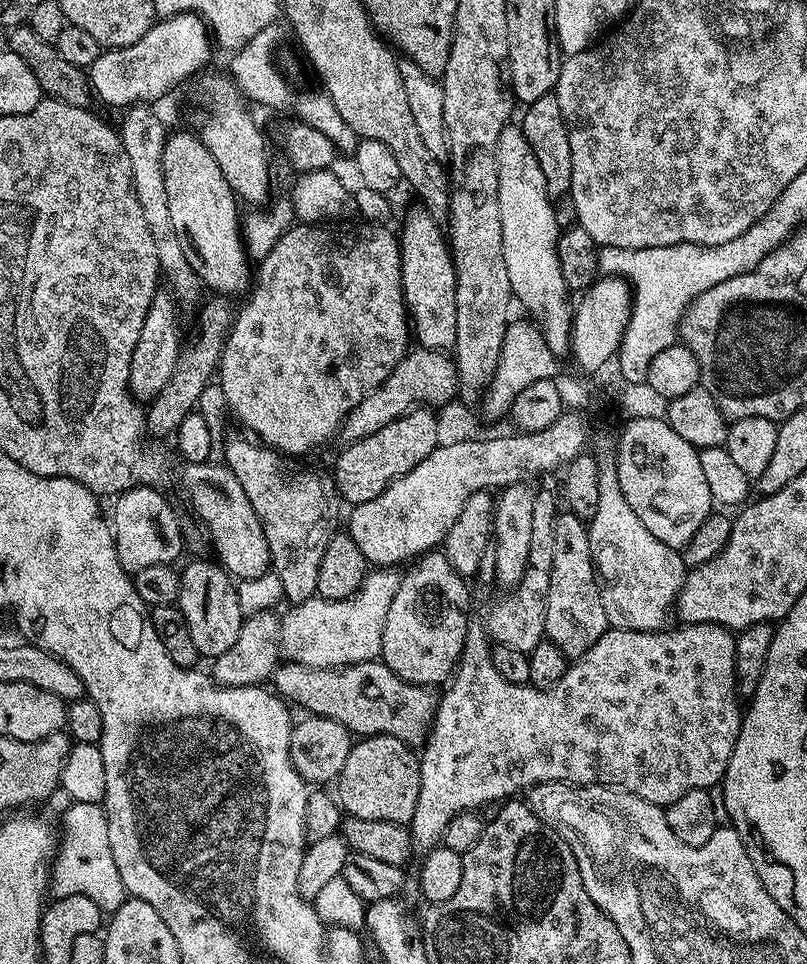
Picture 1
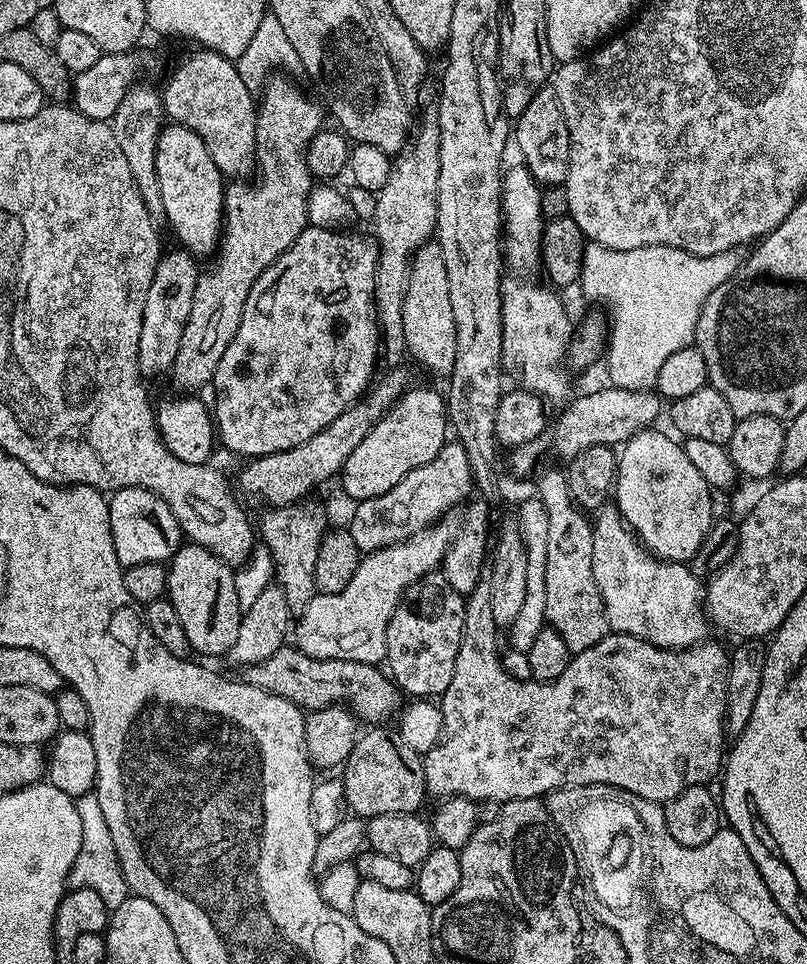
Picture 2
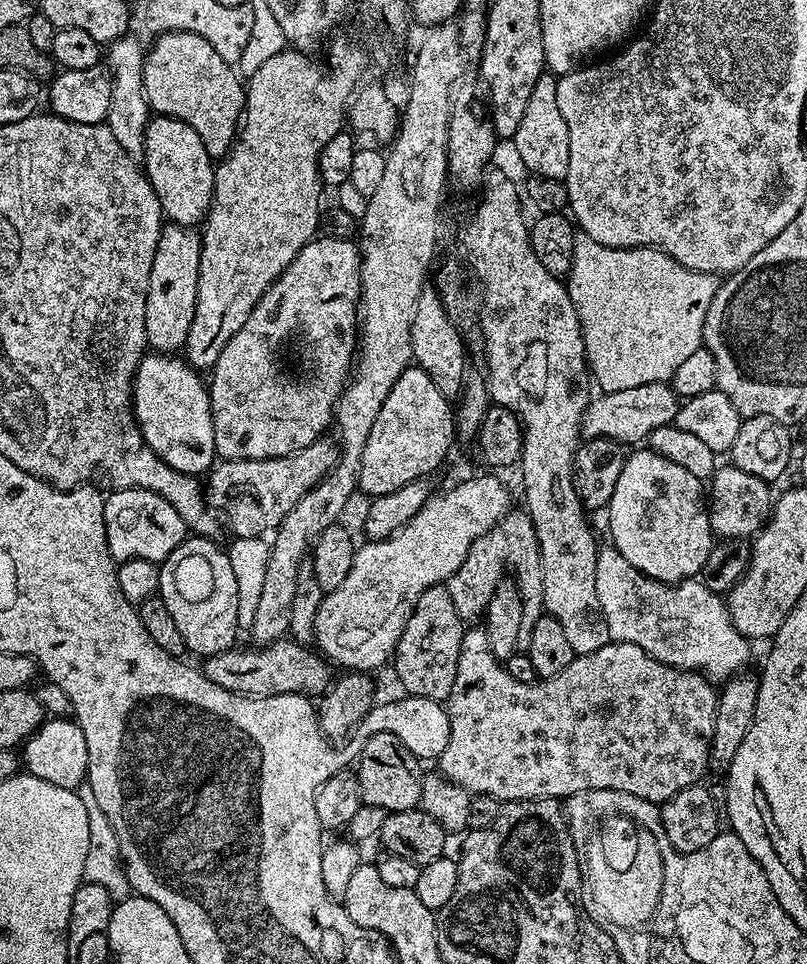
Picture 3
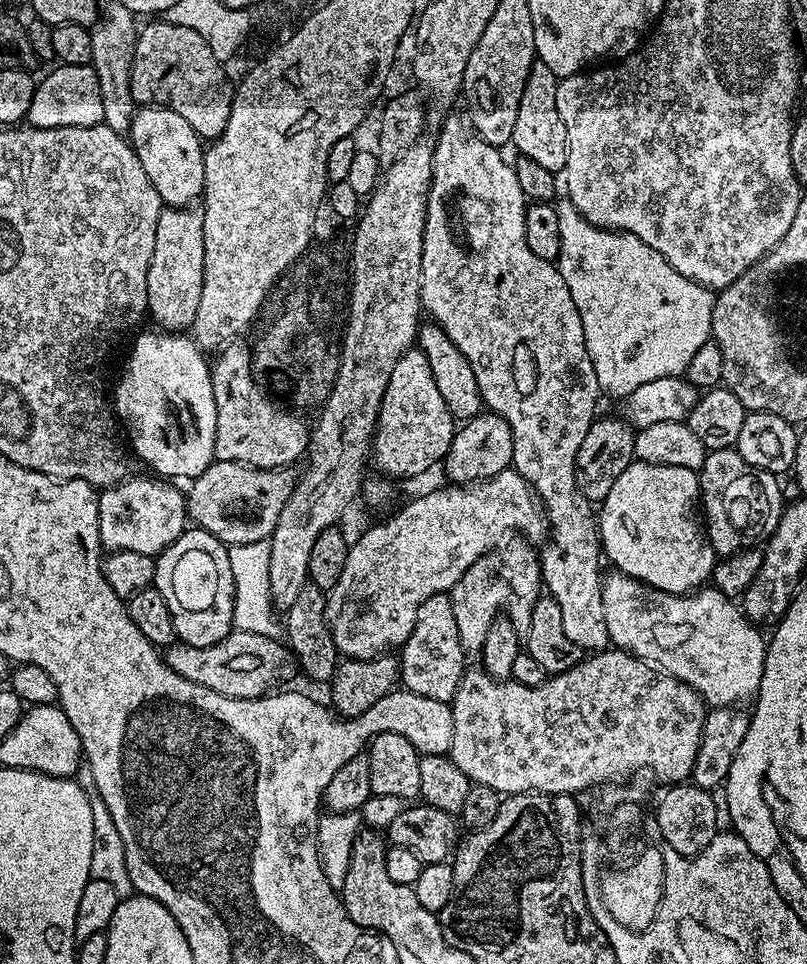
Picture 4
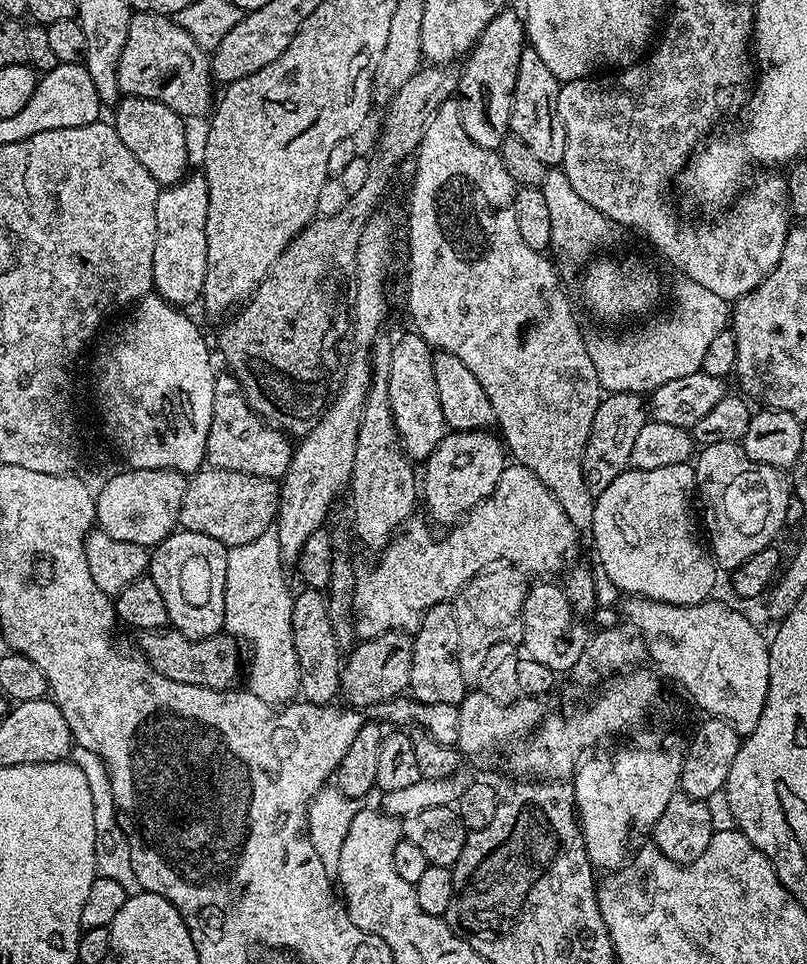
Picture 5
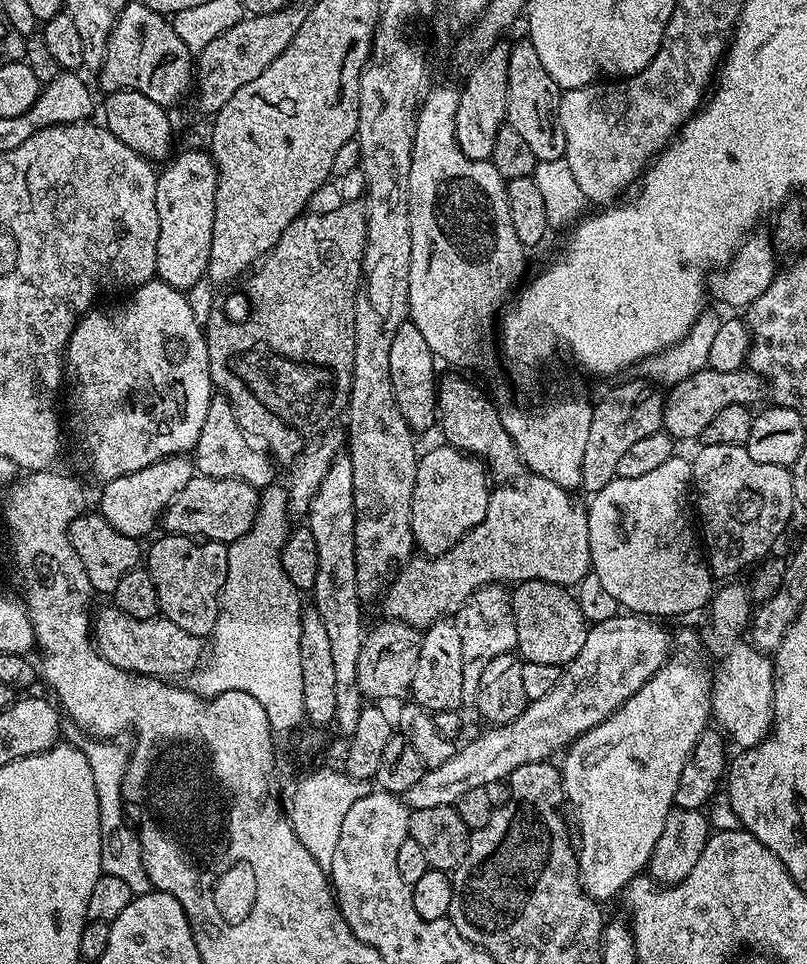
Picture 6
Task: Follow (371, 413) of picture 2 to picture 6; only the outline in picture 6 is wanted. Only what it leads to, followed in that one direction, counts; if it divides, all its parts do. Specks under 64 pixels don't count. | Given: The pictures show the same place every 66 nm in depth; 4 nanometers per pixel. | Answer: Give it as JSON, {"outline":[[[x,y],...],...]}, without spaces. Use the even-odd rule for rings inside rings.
{"outline":[[[199,474],[193,475],[190,482],[186,482],[186,490],[182,490],[168,504],[162,517],[162,528],[165,533],[174,536],[191,536],[201,540],[218,540],[227,546],[234,540],[240,540],[256,524],[256,515],[262,510],[262,496],[253,484],[244,480],[230,478],[210,478]]]}

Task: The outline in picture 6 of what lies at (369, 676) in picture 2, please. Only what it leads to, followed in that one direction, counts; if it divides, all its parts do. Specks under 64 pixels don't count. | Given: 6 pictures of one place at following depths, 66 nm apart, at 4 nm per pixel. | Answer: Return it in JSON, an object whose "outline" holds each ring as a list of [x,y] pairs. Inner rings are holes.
{"outline":[[[107,606],[100,613],[95,613],[94,616],[94,647],[97,652],[100,653],[100,657],[106,662],[110,662],[114,666],[118,666],[122,670],[127,672],[137,672],[139,676],[155,676],[157,678],[176,678],[172,676],[184,676],[187,677],[189,674],[196,671],[202,663],[202,652],[200,656],[200,644],[202,644],[201,637],[190,634],[186,630],[182,630],[182,626],[174,626],[174,622],[163,619],[160,616],[155,616],[154,618],[146,618],[145,620],[139,620],[138,618],[130,618],[130,614],[126,614],[122,610],[118,610],[114,606]]]}

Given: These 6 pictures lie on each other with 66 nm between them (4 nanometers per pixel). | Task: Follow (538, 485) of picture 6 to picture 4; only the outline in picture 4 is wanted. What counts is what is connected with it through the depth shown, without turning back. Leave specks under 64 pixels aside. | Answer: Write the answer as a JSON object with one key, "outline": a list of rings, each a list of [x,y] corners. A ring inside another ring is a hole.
{"outline":[[[513,467],[494,474],[489,480],[477,480],[475,484],[447,487],[436,488],[433,492],[426,493],[425,496],[414,497],[401,512],[393,514],[392,520],[366,529],[349,547],[346,554],[346,567],[342,569],[342,578],[338,578],[336,585],[327,593],[328,601],[326,602],[326,614],[324,615],[328,620],[328,629],[334,638],[336,651],[341,657],[349,660],[373,660],[376,656],[383,656],[399,649],[406,642],[406,638],[410,638],[410,634],[414,630],[414,618],[418,614],[418,606],[422,606],[422,602],[426,602],[426,598],[430,598],[434,594],[451,593],[453,586],[458,582],[458,578],[462,578],[462,574],[466,574],[466,570],[470,570],[470,566],[474,566],[474,562],[478,562],[478,558],[482,558],[488,552],[493,551],[499,545],[496,543],[507,532],[521,532],[528,540],[541,539],[540,541],[543,541],[549,531],[546,513],[540,501],[537,500],[535,492],[532,491],[528,481],[522,478],[522,474],[518,474]]]}

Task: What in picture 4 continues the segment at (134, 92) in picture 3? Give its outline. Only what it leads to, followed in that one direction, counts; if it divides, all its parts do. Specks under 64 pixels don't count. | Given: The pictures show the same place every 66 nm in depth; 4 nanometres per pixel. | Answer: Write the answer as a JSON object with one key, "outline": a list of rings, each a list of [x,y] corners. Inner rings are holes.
{"outline":[[[112,2],[109,8],[107,5],[103,9],[102,16],[103,19],[91,29],[92,45],[94,46],[91,65],[102,90],[104,125],[110,130],[124,134],[132,124],[132,116],[138,107],[130,88],[130,74],[138,35],[137,17],[130,10],[126,10],[126,6],[122,6],[118,2]]]}

